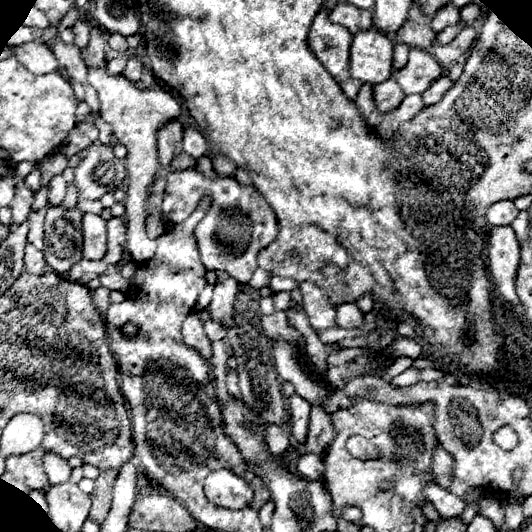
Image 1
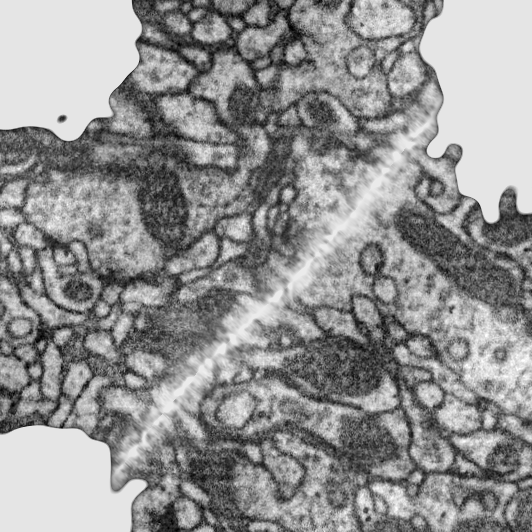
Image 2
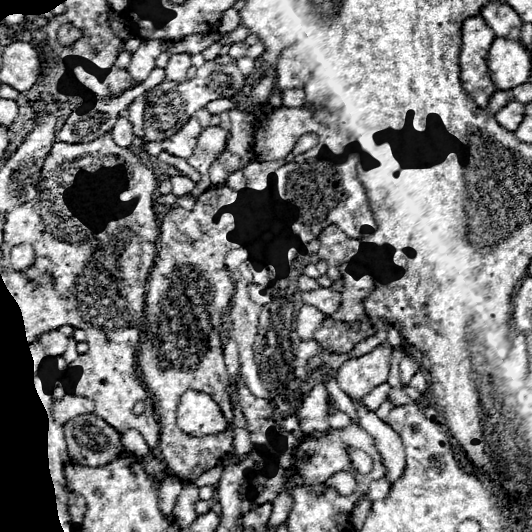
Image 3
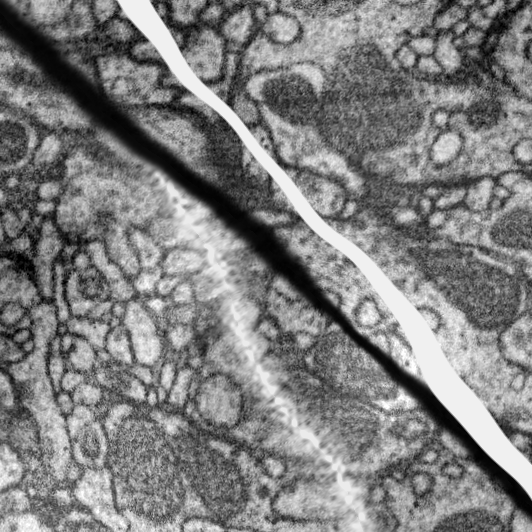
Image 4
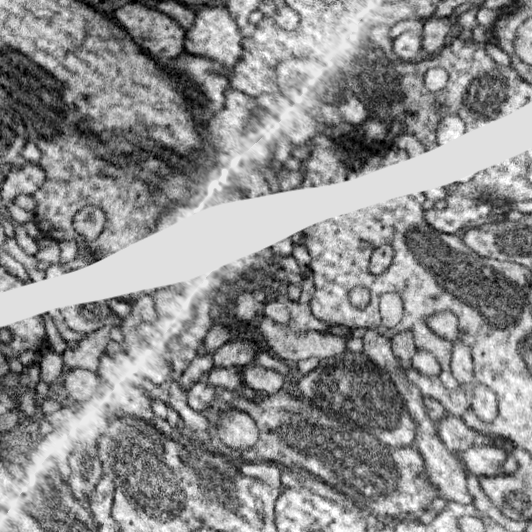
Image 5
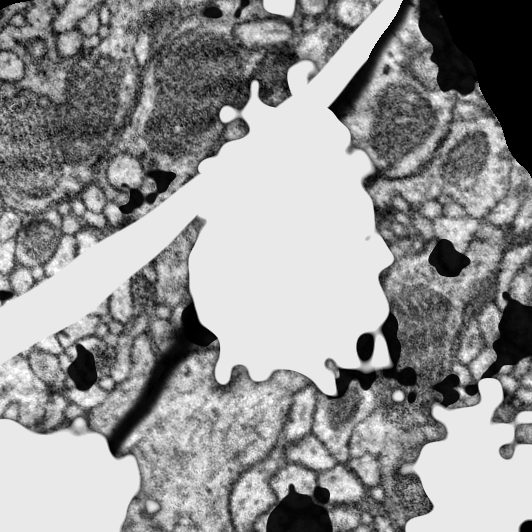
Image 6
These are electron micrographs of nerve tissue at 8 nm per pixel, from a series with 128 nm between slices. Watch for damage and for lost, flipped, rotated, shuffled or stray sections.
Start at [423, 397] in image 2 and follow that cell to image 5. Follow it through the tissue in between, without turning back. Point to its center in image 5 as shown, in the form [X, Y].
[455, 434]

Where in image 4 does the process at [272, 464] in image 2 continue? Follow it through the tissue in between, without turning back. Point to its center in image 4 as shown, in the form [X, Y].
[301, 500]

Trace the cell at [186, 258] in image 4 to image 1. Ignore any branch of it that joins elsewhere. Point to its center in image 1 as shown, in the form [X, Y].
[177, 438]

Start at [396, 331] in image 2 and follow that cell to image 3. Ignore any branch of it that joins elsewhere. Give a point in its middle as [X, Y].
[312, 421]

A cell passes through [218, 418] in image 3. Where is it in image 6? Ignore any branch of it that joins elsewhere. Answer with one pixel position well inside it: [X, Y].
[267, 32]

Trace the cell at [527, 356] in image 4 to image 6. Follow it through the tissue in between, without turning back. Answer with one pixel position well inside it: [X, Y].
[427, 68]

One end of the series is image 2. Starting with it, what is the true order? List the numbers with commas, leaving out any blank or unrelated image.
2, 5, 4, 6, 1, 3

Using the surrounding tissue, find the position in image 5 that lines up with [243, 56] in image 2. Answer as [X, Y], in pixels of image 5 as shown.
[234, 27]

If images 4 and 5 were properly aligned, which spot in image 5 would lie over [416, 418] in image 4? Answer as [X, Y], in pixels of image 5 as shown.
[431, 465]

